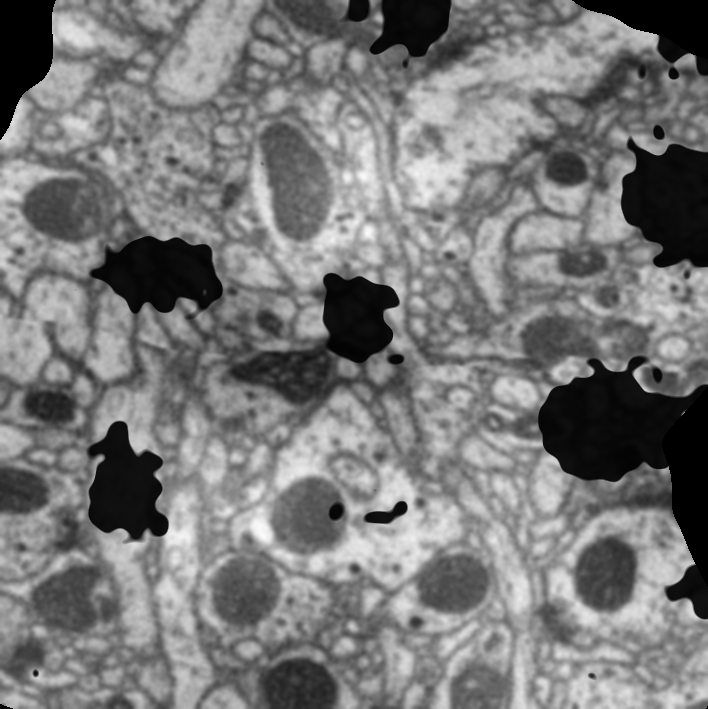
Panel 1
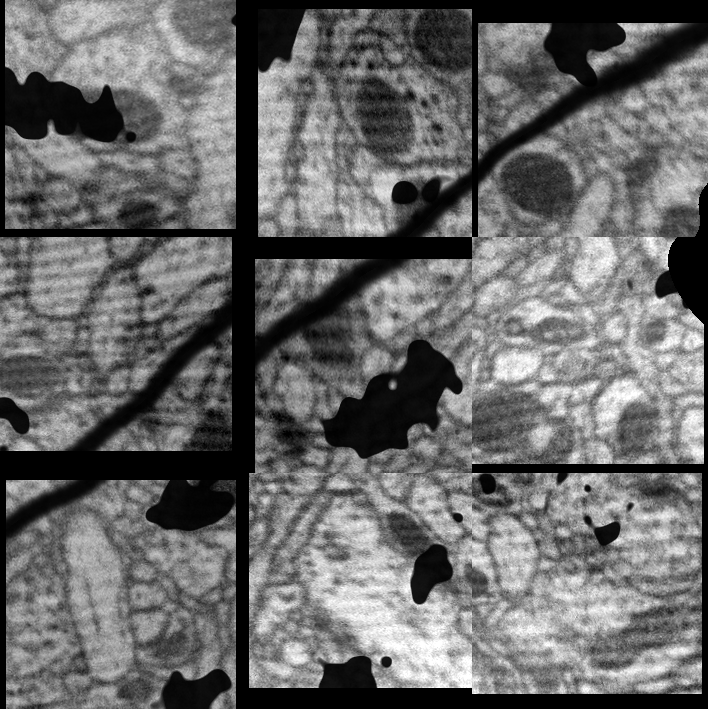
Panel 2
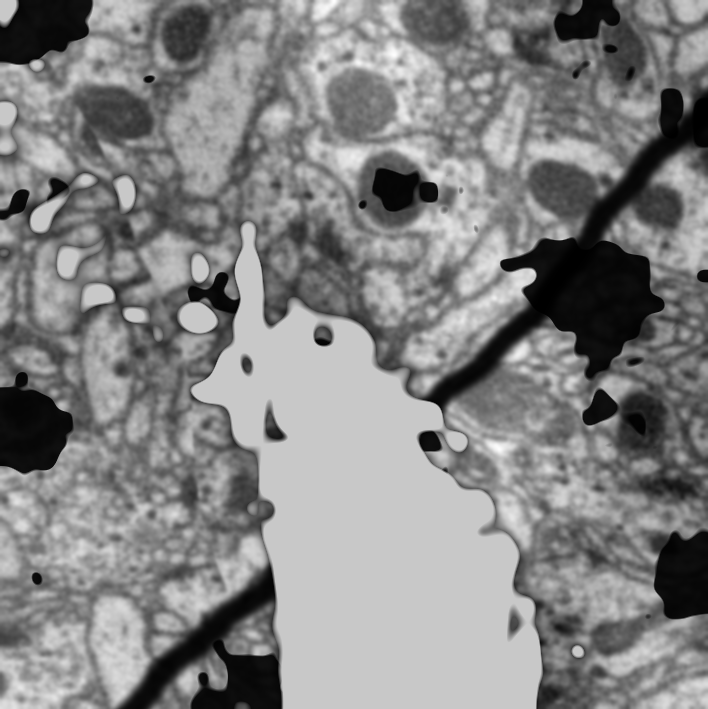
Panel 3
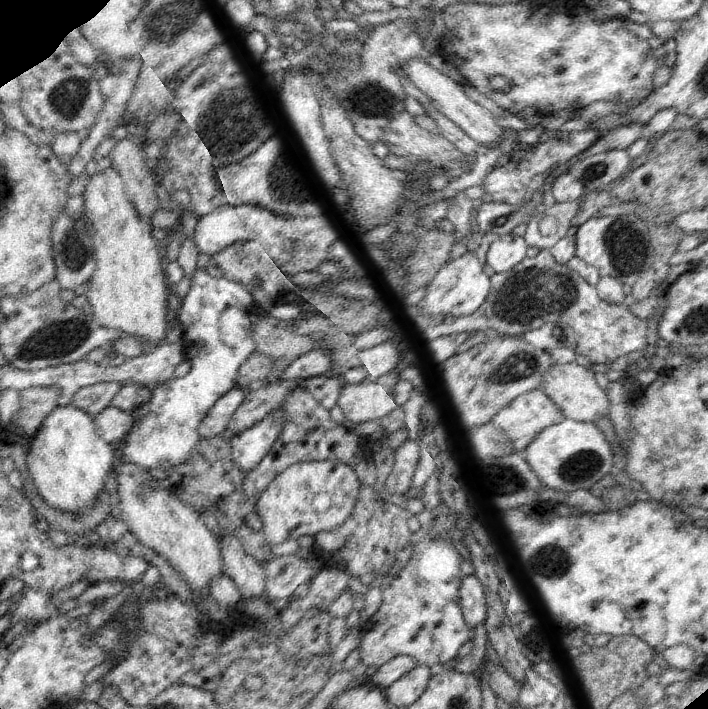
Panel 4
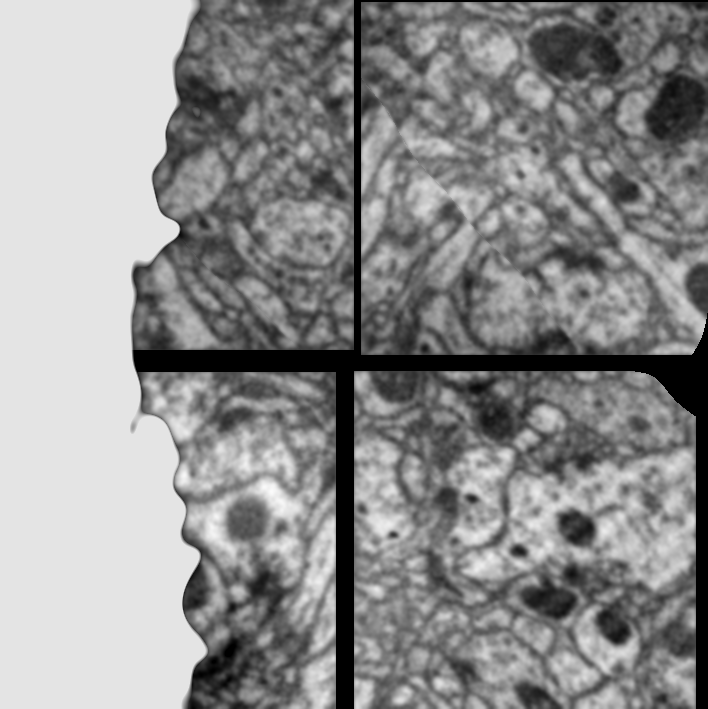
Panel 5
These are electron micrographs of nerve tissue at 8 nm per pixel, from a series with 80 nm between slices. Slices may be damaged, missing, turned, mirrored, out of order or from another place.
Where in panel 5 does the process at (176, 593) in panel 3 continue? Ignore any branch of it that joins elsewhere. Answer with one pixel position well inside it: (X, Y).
(362, 498)

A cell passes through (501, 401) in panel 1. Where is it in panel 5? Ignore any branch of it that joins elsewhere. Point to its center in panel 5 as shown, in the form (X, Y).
(530, 89)

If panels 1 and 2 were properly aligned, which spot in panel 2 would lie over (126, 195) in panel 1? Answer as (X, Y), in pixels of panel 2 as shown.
(85, 410)

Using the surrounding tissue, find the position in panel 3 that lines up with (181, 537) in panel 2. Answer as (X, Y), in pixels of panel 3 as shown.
(215, 585)

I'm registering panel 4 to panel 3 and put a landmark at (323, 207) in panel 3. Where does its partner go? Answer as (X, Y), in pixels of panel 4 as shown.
(256, 273)

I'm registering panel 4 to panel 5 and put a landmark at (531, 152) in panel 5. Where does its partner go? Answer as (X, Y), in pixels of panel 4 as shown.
(507, 199)

